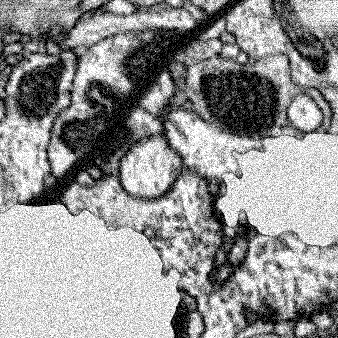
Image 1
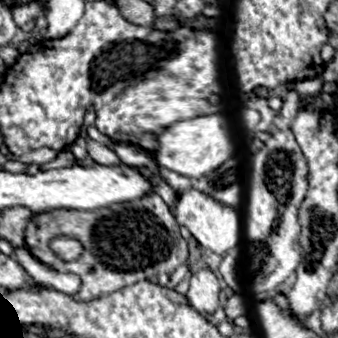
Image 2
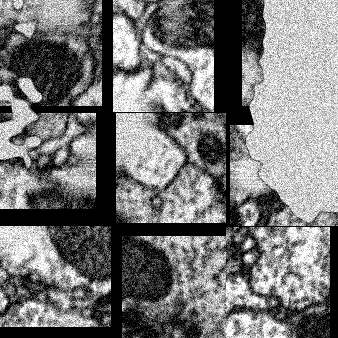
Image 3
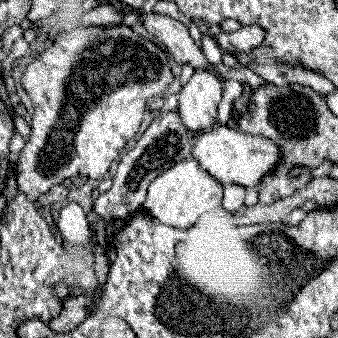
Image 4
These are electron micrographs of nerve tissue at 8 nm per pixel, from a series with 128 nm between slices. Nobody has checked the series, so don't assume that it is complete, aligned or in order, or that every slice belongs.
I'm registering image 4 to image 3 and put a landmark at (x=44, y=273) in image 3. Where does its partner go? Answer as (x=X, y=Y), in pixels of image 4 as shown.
(x=288, y=336)

